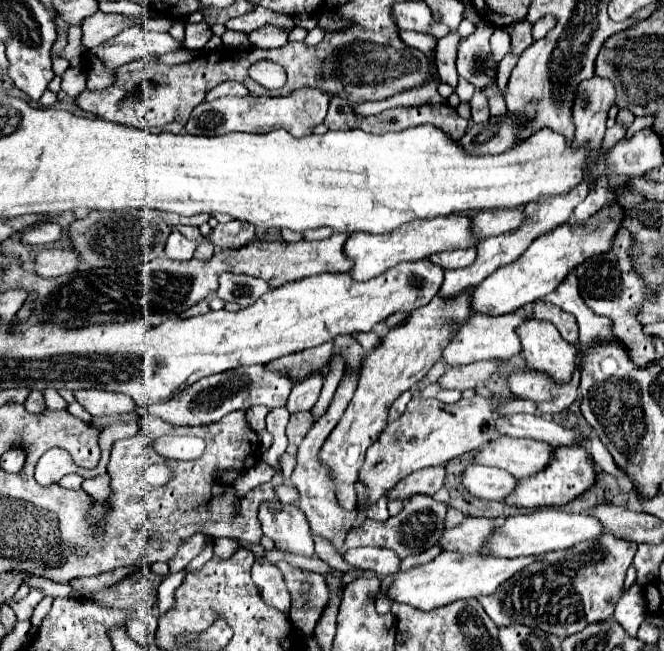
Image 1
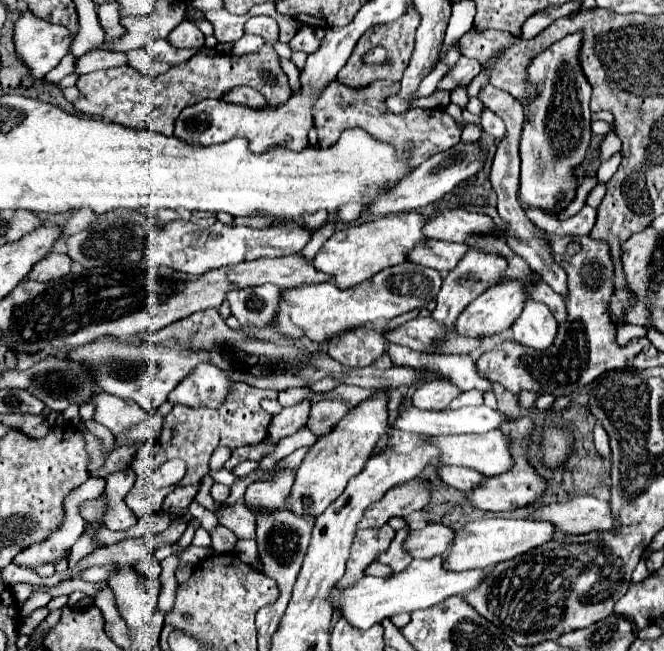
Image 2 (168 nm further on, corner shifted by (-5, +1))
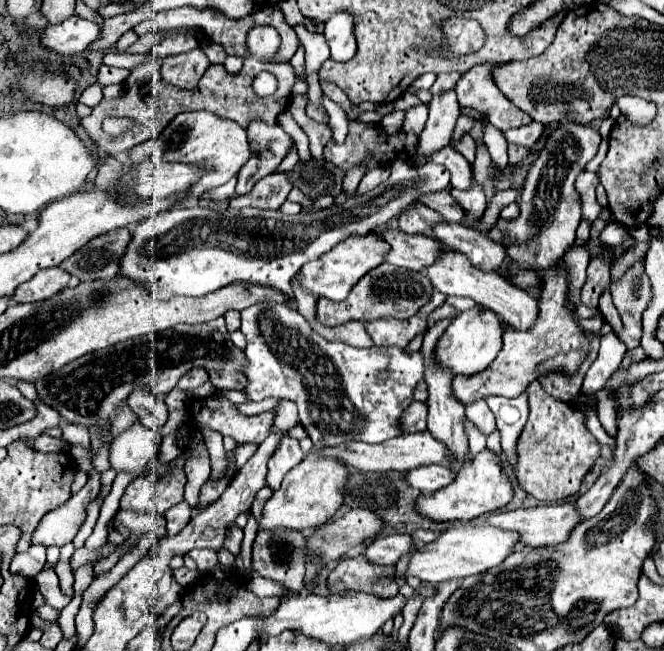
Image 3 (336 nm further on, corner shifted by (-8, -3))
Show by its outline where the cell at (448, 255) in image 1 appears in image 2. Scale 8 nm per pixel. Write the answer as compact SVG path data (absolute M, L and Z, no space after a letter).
M434 240L434 242L426 242L424 246L416 246L410 254L408 260L420 266L428 266L438 270L442 276L446 276L452 268L458 266L460 258L464 258L464 254L470 248L464 244L452 244L452 242L442 242L442 240Z

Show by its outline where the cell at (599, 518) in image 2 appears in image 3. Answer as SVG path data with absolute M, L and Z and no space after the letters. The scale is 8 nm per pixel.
M565 502L565 504L549 504L549 506L535 506L535 508L517 508L517 510L501 510L495 512L487 524L501 528L501 530L511 530L517 532L521 538L521 544L527 546L553 546L557 542L565 542L567 534L577 526L579 516L573 508L573 502Z

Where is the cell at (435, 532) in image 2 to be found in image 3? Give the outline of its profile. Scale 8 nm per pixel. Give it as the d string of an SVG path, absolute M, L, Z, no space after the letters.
M377 536L367 548L363 550L363 556L371 564L379 566L395 566L401 556L409 554L415 546L415 540L411 536Z

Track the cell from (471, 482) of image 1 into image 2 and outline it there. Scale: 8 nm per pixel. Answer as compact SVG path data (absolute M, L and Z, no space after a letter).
M444 466L440 470L440 476L446 484L458 488L458 490L472 490L472 486L480 486L480 480L484 482L484 474L480 474L478 470L464 470L462 466Z

